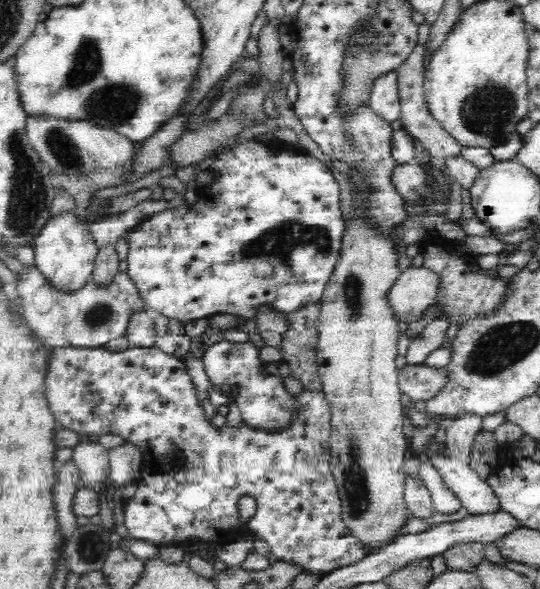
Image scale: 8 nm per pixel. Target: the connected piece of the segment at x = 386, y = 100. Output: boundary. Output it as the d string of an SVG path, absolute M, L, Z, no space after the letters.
M397 70L377 76L369 90L368 106L388 123L400 118Z

